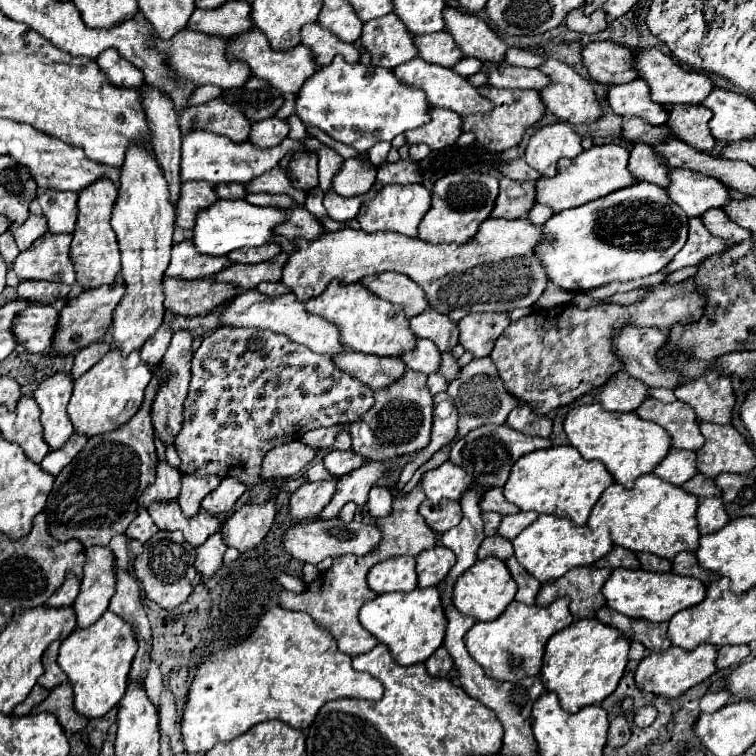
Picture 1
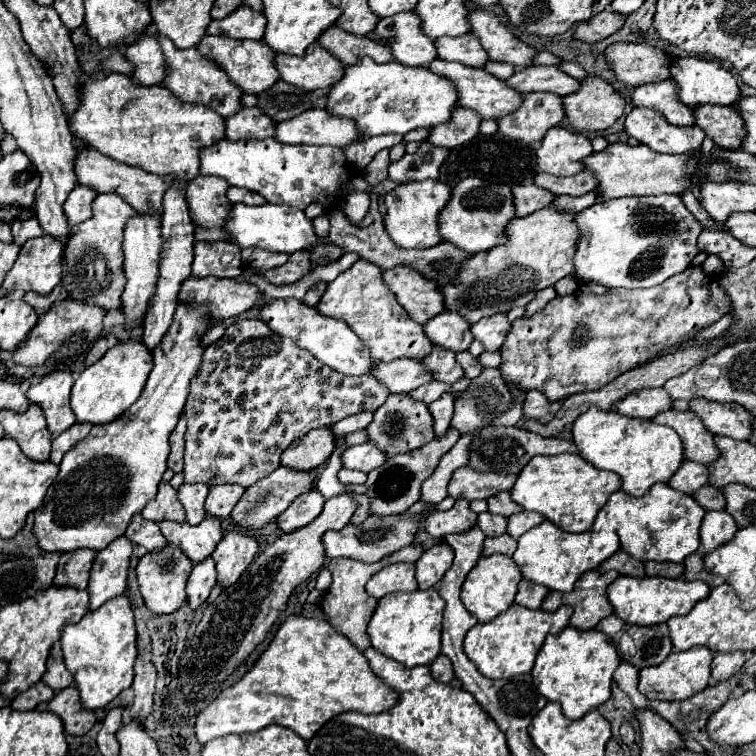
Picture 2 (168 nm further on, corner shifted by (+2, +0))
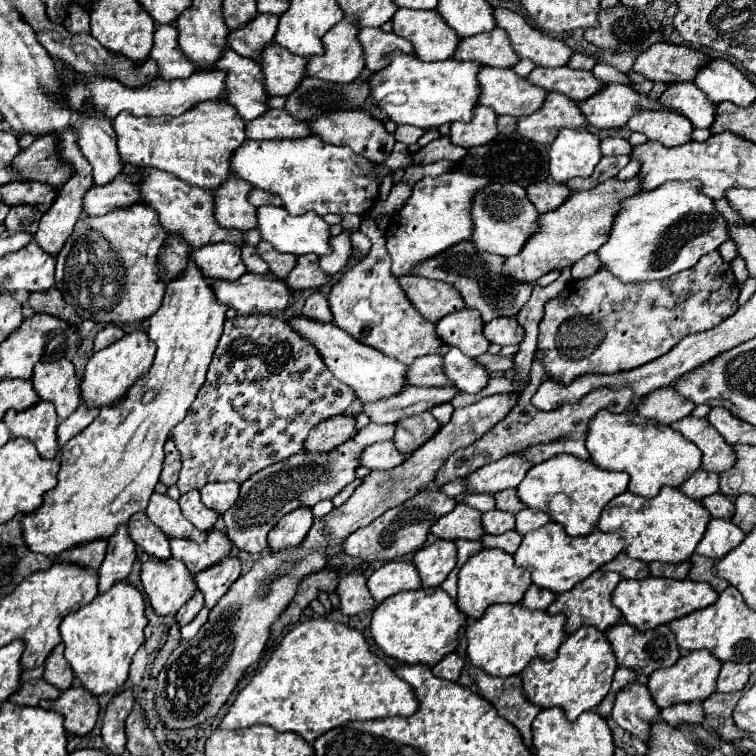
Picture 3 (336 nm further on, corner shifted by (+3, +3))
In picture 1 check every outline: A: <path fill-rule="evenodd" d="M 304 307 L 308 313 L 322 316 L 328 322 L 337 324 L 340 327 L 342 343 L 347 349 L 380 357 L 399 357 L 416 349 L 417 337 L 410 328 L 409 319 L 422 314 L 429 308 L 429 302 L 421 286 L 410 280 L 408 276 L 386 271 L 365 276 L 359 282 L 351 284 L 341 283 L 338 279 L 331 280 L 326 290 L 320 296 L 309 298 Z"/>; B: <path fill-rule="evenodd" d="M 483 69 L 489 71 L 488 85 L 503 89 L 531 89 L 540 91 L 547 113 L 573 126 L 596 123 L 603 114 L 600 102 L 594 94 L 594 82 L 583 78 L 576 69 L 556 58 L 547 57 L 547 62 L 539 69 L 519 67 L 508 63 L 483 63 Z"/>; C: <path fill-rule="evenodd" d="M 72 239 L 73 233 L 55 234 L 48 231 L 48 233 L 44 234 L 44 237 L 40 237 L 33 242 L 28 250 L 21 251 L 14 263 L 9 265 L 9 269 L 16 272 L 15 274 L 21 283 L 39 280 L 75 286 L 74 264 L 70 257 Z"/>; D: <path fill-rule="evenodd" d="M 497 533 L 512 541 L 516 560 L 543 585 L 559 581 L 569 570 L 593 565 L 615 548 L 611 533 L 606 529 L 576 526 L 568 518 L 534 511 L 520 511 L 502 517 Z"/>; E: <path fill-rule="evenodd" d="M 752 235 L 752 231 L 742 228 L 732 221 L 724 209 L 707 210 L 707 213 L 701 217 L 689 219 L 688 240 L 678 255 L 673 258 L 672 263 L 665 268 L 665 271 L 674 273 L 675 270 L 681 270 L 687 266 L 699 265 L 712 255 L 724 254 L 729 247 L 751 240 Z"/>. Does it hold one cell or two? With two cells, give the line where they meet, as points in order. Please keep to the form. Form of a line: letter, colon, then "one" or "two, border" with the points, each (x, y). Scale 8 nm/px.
A: two, border (358, 283), (387, 301), (397, 303), (408, 319)
B: two, border (539, 70), (550, 79), (550, 83), (539, 90)
C: one
D: two, border (541, 515), (525, 528), (510, 540)
E: two, border (701, 217), (702, 224), (712, 234), (722, 238), (729, 246)

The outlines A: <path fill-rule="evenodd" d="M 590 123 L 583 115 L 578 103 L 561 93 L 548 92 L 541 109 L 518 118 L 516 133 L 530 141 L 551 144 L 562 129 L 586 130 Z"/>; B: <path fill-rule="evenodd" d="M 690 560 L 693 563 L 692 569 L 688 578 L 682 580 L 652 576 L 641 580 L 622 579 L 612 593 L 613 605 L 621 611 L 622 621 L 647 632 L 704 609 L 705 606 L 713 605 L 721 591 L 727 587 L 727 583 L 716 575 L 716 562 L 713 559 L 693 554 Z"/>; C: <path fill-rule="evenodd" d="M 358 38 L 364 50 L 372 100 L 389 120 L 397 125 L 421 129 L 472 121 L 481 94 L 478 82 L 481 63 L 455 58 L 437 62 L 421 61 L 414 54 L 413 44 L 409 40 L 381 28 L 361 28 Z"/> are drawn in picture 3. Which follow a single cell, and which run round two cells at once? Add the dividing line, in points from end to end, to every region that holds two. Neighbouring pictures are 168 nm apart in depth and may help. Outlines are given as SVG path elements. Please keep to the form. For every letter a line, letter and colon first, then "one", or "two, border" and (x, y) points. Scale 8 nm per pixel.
A: one
B: two, border (687, 578), (706, 582), (718, 594)
C: two, border (413, 54), (400, 50), (395, 51), (389, 57), (389, 62), (385, 66), (369, 74)

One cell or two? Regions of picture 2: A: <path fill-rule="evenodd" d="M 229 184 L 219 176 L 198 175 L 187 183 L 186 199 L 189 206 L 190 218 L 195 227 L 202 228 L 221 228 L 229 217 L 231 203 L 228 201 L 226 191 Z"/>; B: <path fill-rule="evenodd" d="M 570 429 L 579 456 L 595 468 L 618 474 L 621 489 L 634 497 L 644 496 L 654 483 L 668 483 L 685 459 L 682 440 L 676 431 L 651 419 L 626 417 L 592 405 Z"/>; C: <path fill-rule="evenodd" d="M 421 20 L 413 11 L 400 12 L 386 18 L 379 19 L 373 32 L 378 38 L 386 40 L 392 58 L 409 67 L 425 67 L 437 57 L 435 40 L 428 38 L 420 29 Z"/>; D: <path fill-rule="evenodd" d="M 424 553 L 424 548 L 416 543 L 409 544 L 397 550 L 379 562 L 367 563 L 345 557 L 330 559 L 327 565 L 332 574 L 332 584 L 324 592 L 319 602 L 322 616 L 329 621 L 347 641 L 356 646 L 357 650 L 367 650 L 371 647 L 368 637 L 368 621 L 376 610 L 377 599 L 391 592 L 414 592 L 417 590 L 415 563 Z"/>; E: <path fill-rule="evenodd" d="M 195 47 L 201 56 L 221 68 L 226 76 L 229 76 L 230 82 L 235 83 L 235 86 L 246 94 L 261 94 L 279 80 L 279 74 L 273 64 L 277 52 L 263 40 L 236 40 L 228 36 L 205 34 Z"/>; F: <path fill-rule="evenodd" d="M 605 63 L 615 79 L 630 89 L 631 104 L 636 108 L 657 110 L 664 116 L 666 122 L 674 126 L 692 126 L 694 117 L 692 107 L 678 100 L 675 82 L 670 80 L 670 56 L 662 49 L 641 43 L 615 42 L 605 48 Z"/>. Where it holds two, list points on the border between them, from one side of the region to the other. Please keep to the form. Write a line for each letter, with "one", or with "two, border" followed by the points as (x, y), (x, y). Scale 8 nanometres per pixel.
A: one
B: one
C: one
D: two, border (414, 563), (397, 561), (380, 568), (367, 581), (364, 587), (364, 590), (376, 599)
E: one
F: two, border (668, 79), (642, 83), (630, 90)

